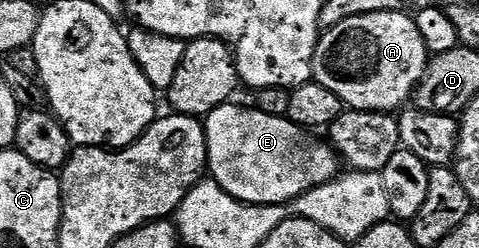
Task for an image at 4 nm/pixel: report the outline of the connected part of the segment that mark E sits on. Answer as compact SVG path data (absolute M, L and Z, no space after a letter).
M229 101L211 111L203 120L203 125L208 142L211 182L243 203L257 203L263 207L271 203L291 203L300 195L331 183L341 174L342 159L331 142L323 138L320 140L316 136L319 134L291 123L286 117L270 117L270 113L262 113L255 106L239 107L236 101Z

